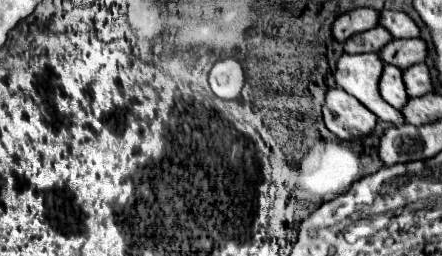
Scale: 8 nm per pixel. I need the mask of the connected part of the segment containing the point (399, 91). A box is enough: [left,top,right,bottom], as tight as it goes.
[378,65,408,109]

